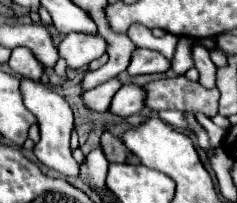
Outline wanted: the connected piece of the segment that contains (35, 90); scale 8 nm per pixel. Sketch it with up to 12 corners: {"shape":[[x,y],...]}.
{"shape":[[20,80],[24,106],[38,118],[36,158],[64,176],[70,150],[72,110],[48,86]]}

